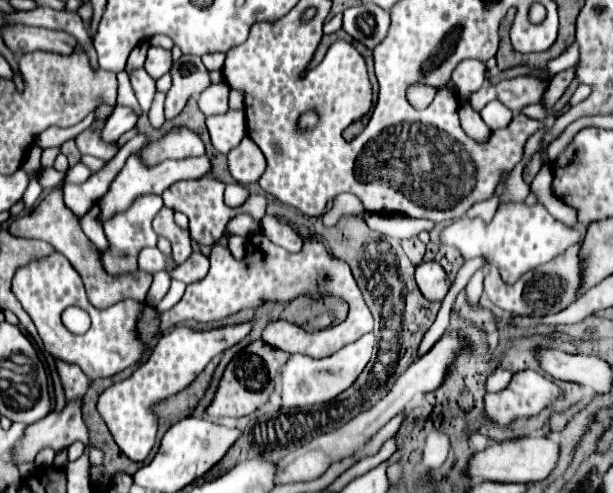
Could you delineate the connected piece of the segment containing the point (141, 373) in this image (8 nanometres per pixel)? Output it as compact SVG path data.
M250 323L234 325L234 327L220 327L220 329L210 329L210 331L192 331L186 327L178 327L170 331L168 335L164 333L156 347L152 349L150 357L146 363L142 363L128 379L110 385L96 403L98 413L106 421L112 437L116 439L118 447L134 461L144 461L150 453L150 449L156 443L156 429L158 421L156 415L152 415L152 405L160 403L164 397L170 397L184 387L188 387L196 375L216 357L220 355L226 347L236 345L250 333Z

